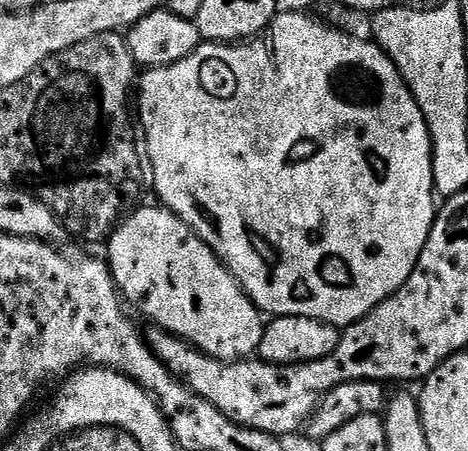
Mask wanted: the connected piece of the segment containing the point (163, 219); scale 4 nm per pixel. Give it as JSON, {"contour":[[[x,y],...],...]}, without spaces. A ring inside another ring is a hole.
{"contour":[[[158,204],[136,208],[123,218],[106,246],[106,260],[122,300],[151,320],[152,326],[183,338],[218,361],[241,361],[258,354],[265,328],[264,314],[247,297],[219,256],[176,213]]]}

